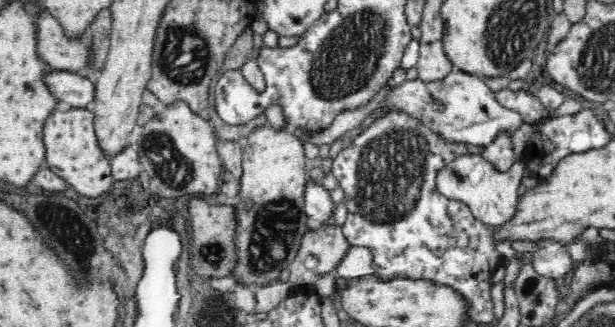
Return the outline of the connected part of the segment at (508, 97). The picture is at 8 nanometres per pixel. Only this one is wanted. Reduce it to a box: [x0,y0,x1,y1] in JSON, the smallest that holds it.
[495,88,548,124]

